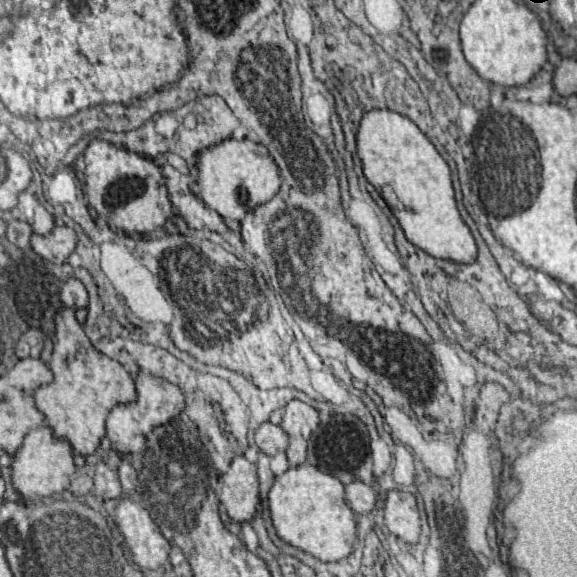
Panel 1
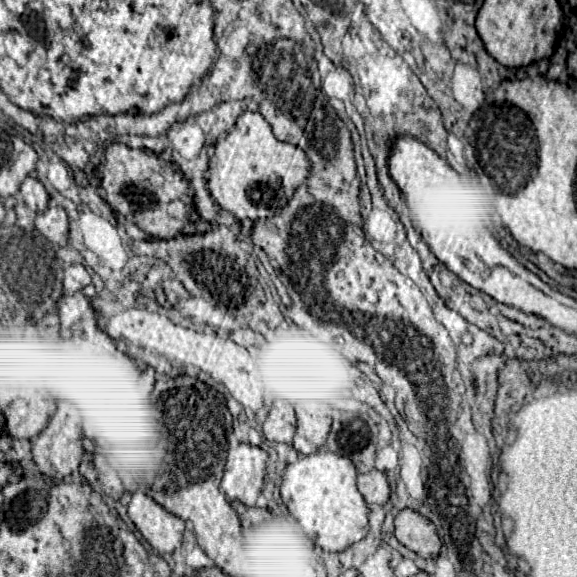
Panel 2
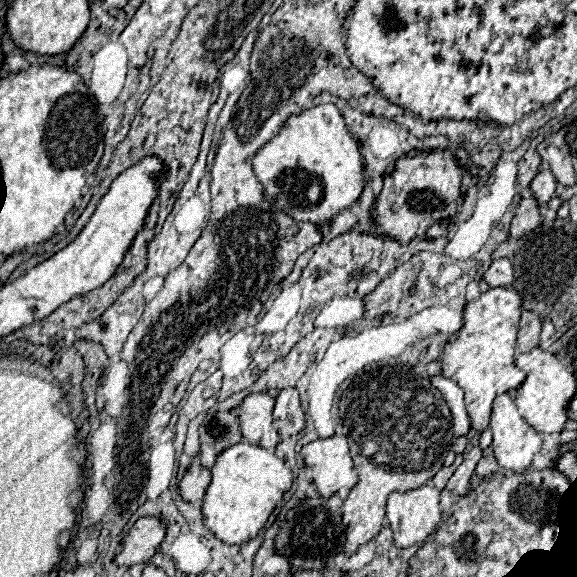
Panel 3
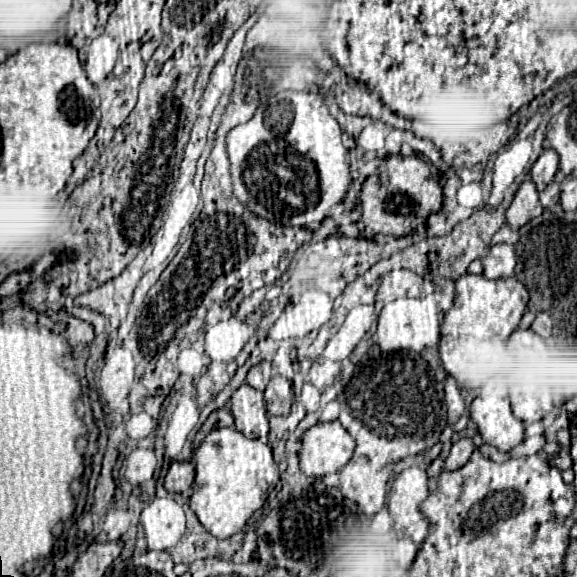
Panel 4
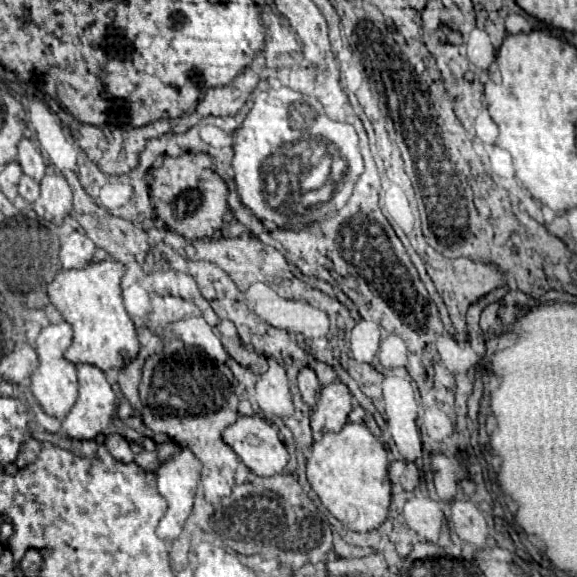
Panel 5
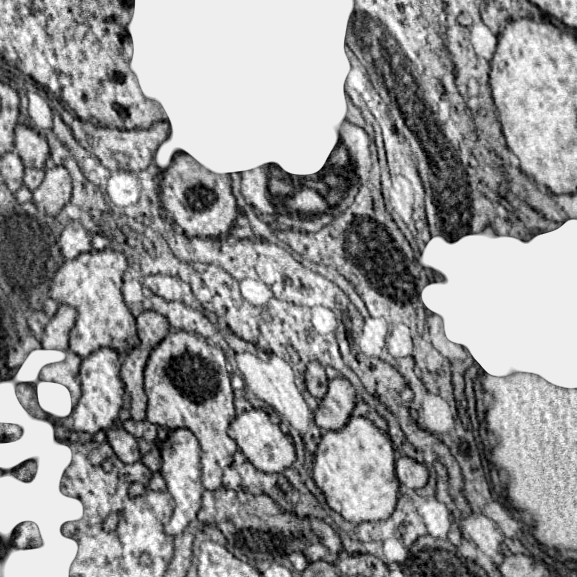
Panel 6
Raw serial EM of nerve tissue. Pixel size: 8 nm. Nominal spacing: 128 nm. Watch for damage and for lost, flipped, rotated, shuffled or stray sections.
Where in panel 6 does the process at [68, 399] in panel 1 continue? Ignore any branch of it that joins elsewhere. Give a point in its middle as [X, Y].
[92, 283]

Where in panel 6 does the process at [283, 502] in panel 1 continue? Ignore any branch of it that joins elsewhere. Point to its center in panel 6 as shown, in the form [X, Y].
[356, 468]

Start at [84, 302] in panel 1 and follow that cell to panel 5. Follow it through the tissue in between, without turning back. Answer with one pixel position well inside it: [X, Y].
[78, 251]

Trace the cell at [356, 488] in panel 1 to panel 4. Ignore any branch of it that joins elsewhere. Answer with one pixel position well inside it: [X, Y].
[180, 474]

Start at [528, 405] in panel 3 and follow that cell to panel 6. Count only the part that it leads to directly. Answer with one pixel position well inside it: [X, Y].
[59, 371]

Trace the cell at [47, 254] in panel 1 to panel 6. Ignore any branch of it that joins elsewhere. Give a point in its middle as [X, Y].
[55, 193]

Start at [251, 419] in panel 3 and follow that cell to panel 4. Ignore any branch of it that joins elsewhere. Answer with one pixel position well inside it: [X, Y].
[245, 403]

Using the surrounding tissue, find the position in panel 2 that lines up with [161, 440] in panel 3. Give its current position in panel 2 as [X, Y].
[415, 440]

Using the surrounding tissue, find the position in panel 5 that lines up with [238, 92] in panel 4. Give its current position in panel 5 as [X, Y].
[338, 92]

